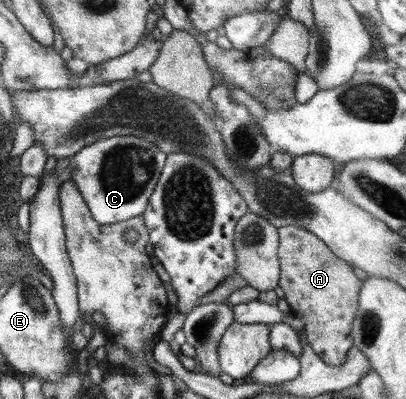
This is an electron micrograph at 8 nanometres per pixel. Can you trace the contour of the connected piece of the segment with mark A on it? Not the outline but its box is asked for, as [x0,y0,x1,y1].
[277,225,363,366]

